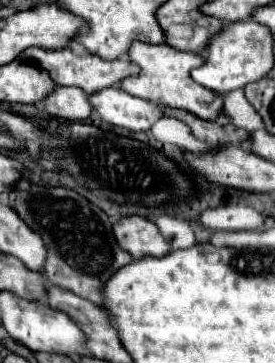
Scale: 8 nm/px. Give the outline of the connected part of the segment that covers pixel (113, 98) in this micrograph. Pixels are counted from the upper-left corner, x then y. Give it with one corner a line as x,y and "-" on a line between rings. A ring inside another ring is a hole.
115,86
89,96
89,100
103,122
131,132
145,132
151,128
151,124
165,116
165,108
161,104
135,98

